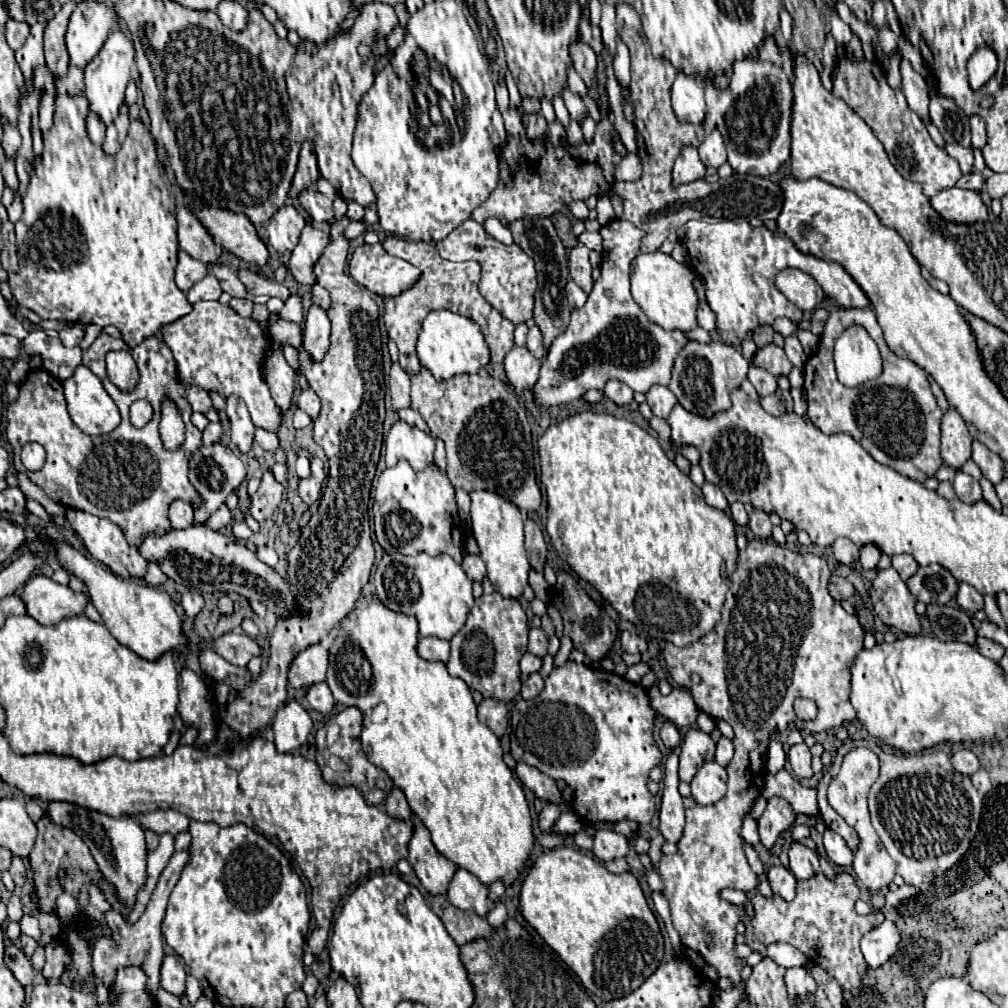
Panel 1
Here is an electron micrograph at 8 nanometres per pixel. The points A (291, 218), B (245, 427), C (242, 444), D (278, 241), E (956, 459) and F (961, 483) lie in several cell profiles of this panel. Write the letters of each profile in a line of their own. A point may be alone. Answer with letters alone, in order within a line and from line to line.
A D
B C
E
F

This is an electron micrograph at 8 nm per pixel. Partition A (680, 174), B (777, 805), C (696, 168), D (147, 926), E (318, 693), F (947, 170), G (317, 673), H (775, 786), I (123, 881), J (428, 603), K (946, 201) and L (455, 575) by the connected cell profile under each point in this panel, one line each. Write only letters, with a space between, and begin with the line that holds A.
A C
B
D
E
F
G
H
I
J L
K

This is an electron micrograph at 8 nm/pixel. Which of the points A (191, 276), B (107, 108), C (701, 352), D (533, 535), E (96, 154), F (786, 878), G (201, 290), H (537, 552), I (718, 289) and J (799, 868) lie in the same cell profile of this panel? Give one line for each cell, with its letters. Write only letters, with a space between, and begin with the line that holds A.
A
B
C
D H
E
F
G
I
J

